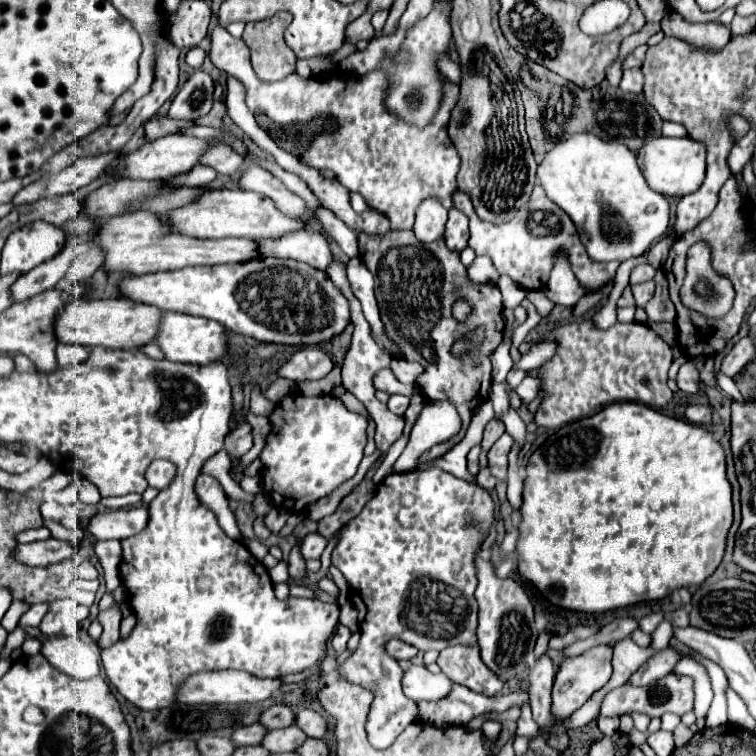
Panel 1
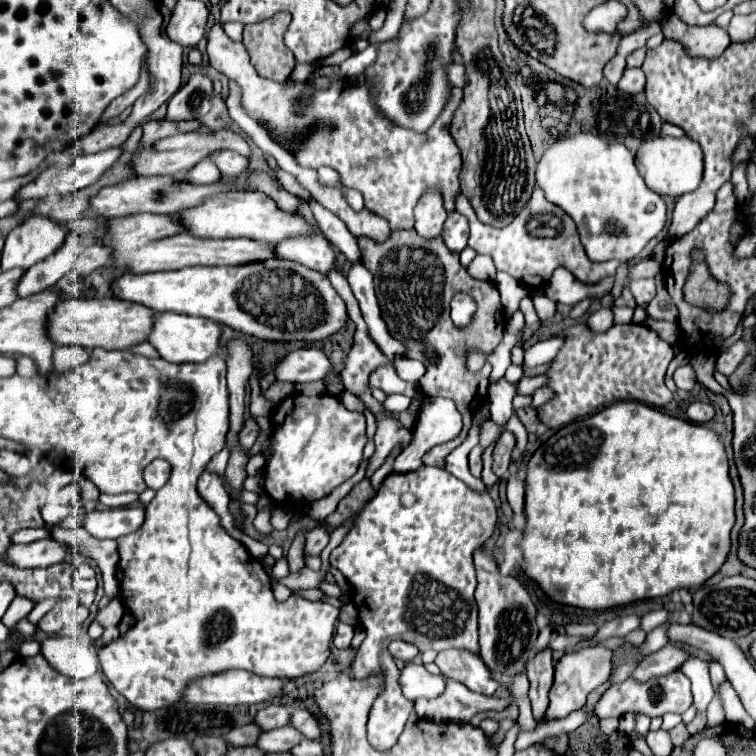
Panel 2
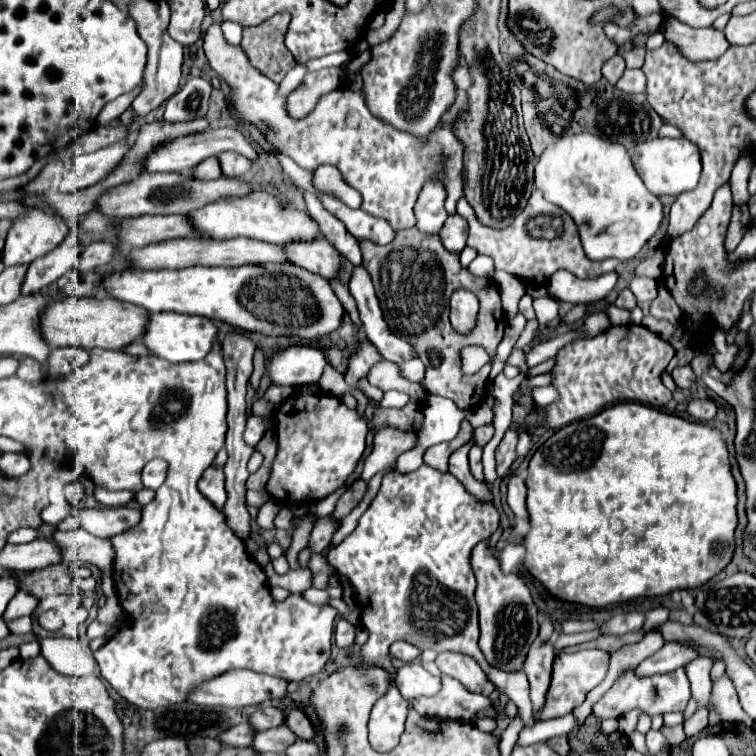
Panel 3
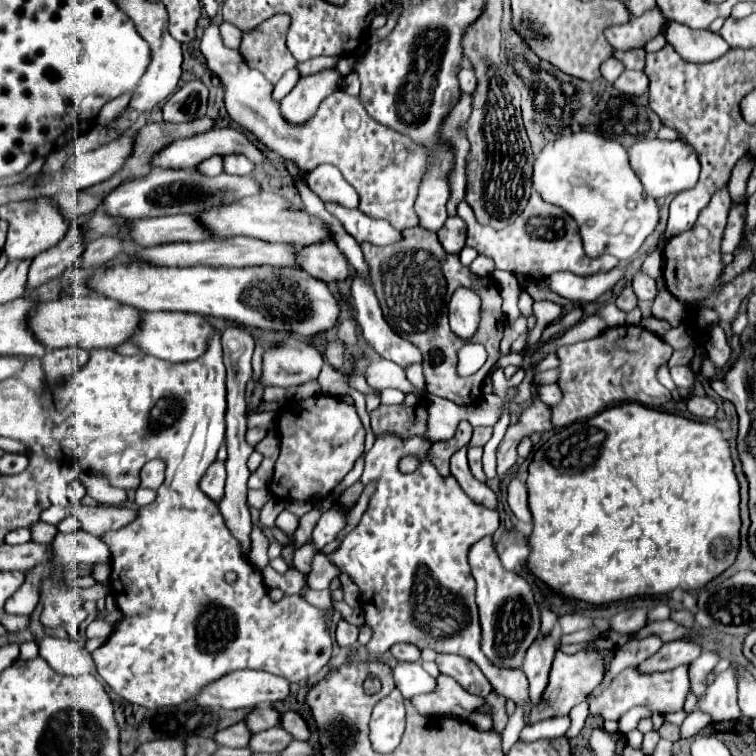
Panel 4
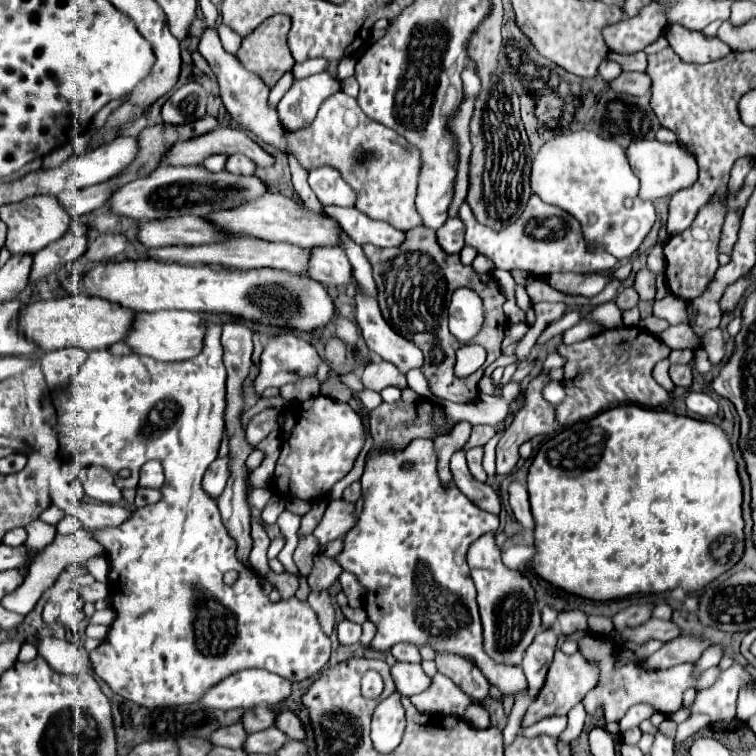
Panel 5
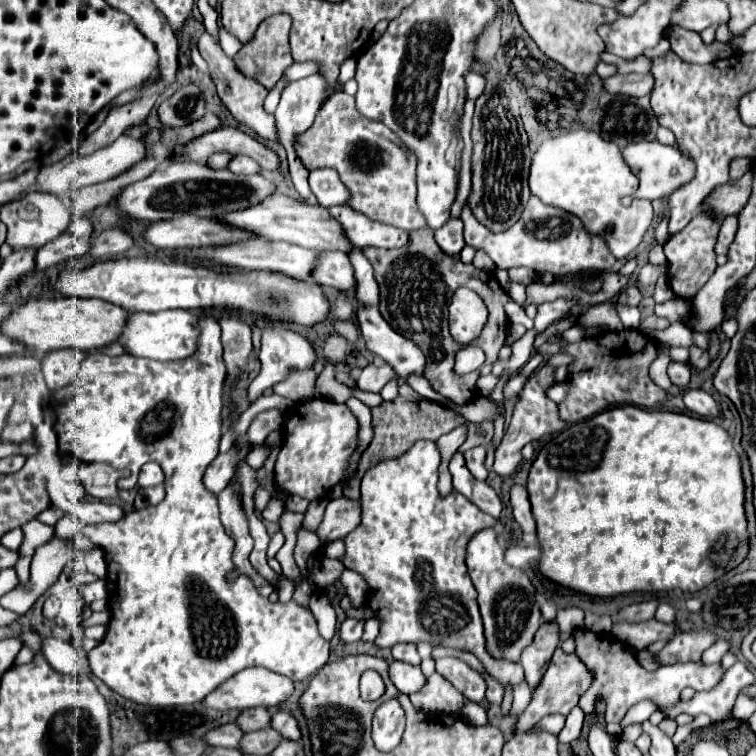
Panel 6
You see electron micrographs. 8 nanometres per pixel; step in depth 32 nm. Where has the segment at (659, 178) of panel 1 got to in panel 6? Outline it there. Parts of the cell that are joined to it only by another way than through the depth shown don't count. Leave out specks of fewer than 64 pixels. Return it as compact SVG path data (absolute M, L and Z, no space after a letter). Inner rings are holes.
M648 140L632 142L622 152L624 152L626 164L632 168L632 172L640 180L636 196L646 198L646 200L670 196L674 190L688 184L696 174L696 164L692 162L692 158L688 158L678 146L666 146L666 144L660 144L658 140L654 140L654 142L648 142Z

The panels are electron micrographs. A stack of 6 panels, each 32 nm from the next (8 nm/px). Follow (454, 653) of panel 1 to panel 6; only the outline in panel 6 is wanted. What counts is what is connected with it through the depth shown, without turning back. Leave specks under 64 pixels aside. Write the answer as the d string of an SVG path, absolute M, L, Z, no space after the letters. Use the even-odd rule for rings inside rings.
M452 656L438 658L436 672L448 678L468 700L480 704L486 698L486 680L482 680L482 674L472 670L460 658L452 658Z

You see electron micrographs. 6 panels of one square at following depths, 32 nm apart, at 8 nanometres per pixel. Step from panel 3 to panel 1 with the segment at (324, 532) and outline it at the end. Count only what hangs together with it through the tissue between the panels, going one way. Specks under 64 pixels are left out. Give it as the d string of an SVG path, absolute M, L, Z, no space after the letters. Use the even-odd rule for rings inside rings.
M308 534L304 540L302 540L302 546L300 546L300 554L304 560L318 560L320 554L324 552L326 548L326 540L320 536L320 534Z

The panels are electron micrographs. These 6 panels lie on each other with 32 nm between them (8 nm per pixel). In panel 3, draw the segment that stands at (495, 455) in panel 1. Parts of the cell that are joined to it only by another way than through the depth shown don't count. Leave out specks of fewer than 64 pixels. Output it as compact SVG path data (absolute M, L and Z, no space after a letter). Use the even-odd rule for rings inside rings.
M508 428L506 434L504 434L504 438L502 438L502 442L496 448L496 472L498 472L500 478L504 478L508 474L508 470L510 470L514 458L516 458L516 454L514 454L516 442L518 442L516 430Z

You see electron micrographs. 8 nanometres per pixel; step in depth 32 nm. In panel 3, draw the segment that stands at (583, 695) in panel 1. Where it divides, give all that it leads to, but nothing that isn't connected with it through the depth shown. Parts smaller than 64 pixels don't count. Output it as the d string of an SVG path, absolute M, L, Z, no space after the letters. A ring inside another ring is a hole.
M578 650L574 654L566 654L562 652L556 660L554 660L554 672L552 672L552 686L548 690L548 700L544 706L544 712L536 714L536 720L548 720L548 718L560 718L570 714L574 708L578 708L586 694L596 688L608 672L608 662L610 662L610 652L606 650Z

